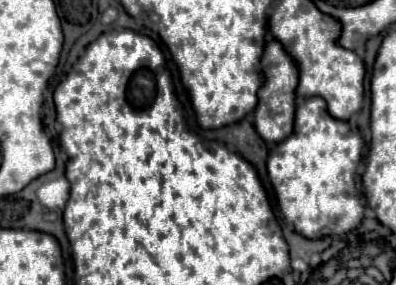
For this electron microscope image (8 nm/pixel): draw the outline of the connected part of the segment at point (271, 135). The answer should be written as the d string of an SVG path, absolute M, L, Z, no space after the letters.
M270 40L264 48L262 70L264 70L264 84L258 90L258 106L256 106L256 114L254 114L254 126L256 126L256 132L266 142L282 142L294 130L298 66L278 40Z

